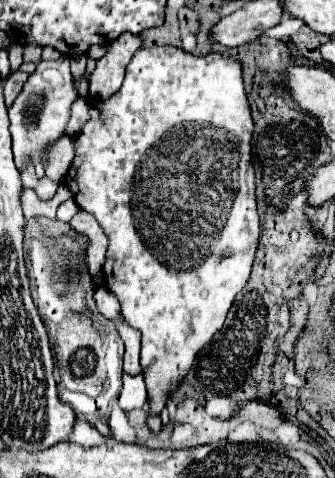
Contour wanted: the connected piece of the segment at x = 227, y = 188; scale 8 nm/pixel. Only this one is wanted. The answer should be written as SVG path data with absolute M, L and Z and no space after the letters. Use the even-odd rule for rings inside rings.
M153 46L145 50L137 50L133 60L127 66L127 74L123 86L105 102L91 100L91 120L83 126L75 140L75 158L67 174L67 186L73 192L79 208L91 212L105 236L109 238L107 258L103 266L105 286L117 296L121 304L121 316L137 330L141 330L141 368L147 384L149 400L147 400L147 418L159 416L165 408L171 394L177 390L179 382L193 368L199 350L211 342L215 332L223 328L223 322L233 306L235 296L245 288L251 276L251 266L255 260L255 252L259 246L259 212L255 200L255 170L251 164L251 140L253 140L253 116L249 108L249 100L243 84L243 66L235 58L221 54L193 56L175 46Z

